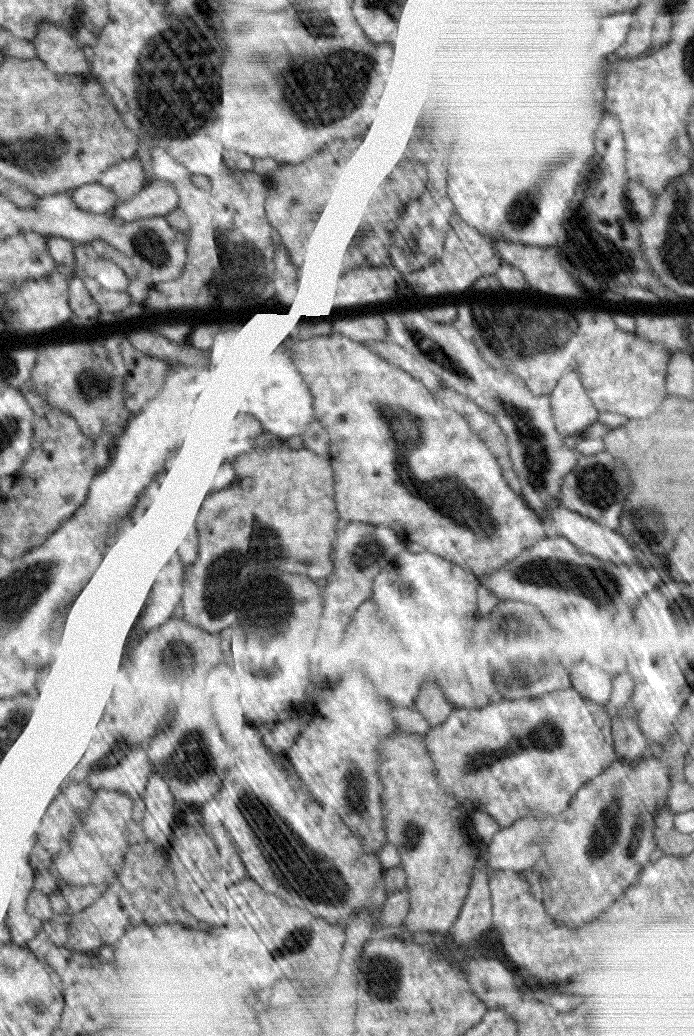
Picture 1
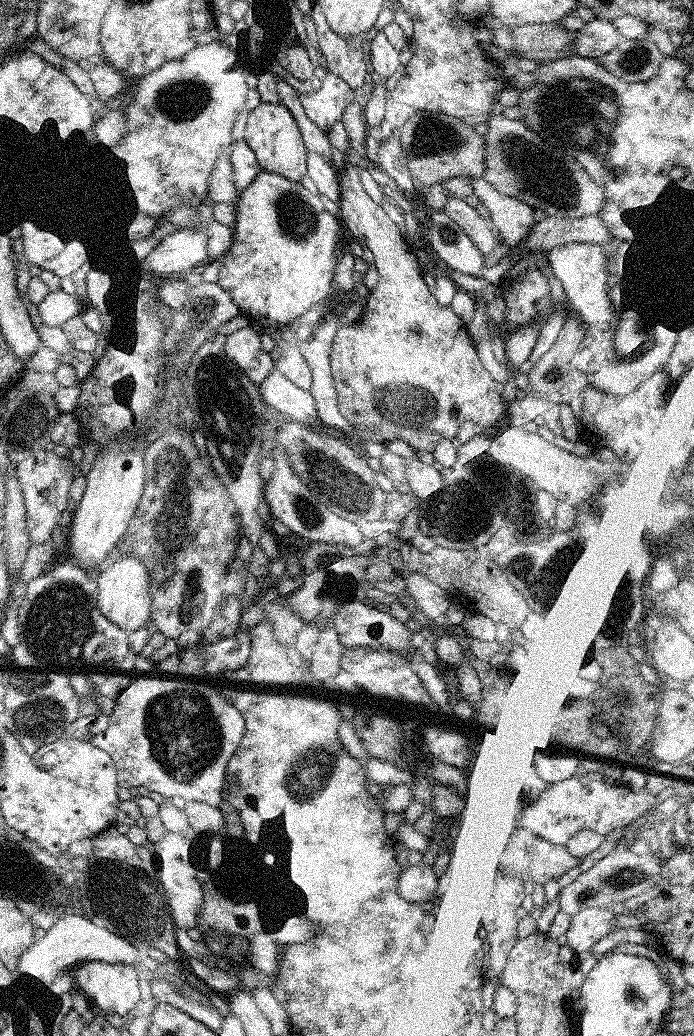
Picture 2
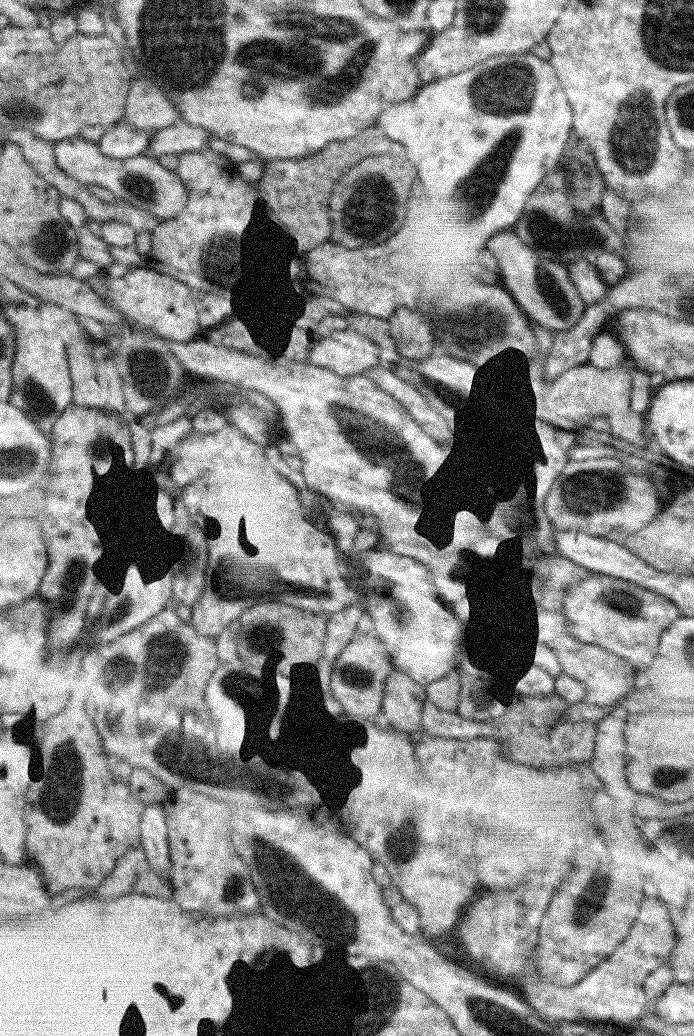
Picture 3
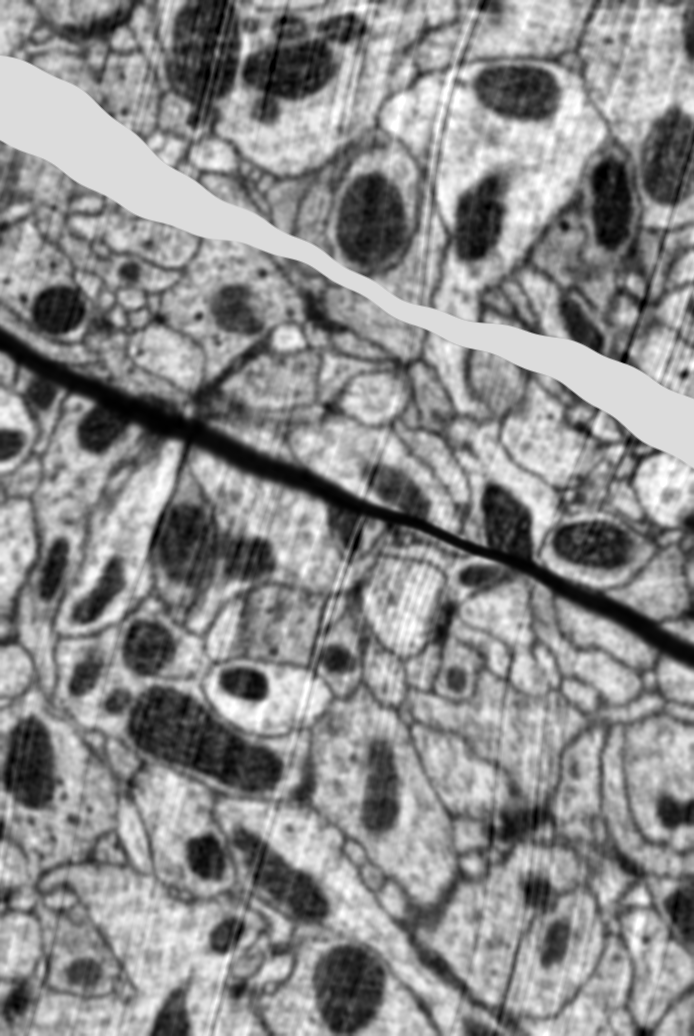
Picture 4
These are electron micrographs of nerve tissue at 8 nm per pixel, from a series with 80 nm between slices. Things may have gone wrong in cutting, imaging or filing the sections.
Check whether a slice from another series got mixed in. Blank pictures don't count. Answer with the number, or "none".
2

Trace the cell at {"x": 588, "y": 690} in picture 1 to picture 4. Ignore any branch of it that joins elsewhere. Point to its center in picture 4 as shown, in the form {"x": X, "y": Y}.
{"x": 504, "y": 608}

